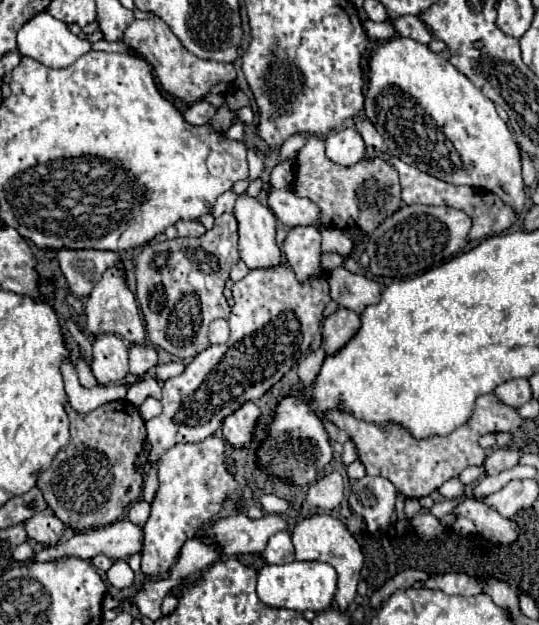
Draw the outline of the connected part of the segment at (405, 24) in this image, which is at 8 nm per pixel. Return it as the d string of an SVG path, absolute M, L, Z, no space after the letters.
M399 16L399 18L391 18L389 20L391 26L395 28L397 34L401 36L411 36L421 44L429 44L432 40L432 34L419 16Z

